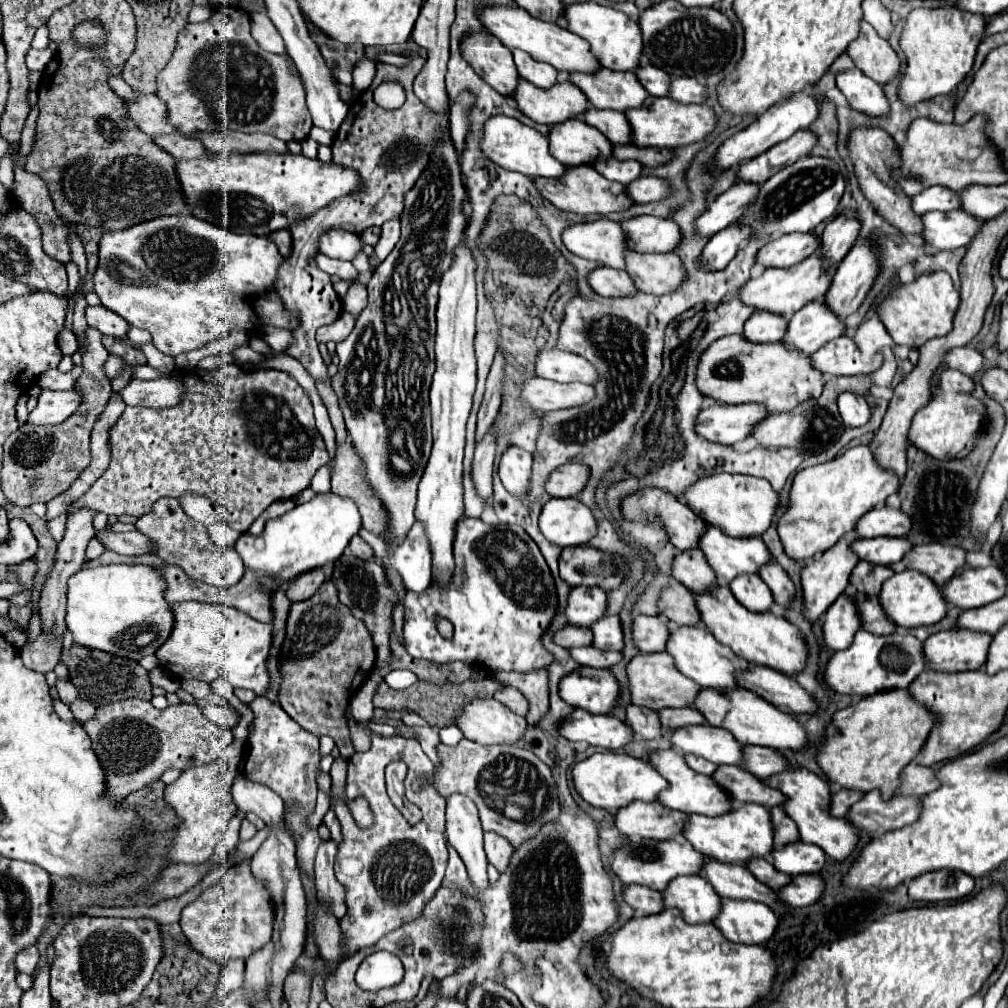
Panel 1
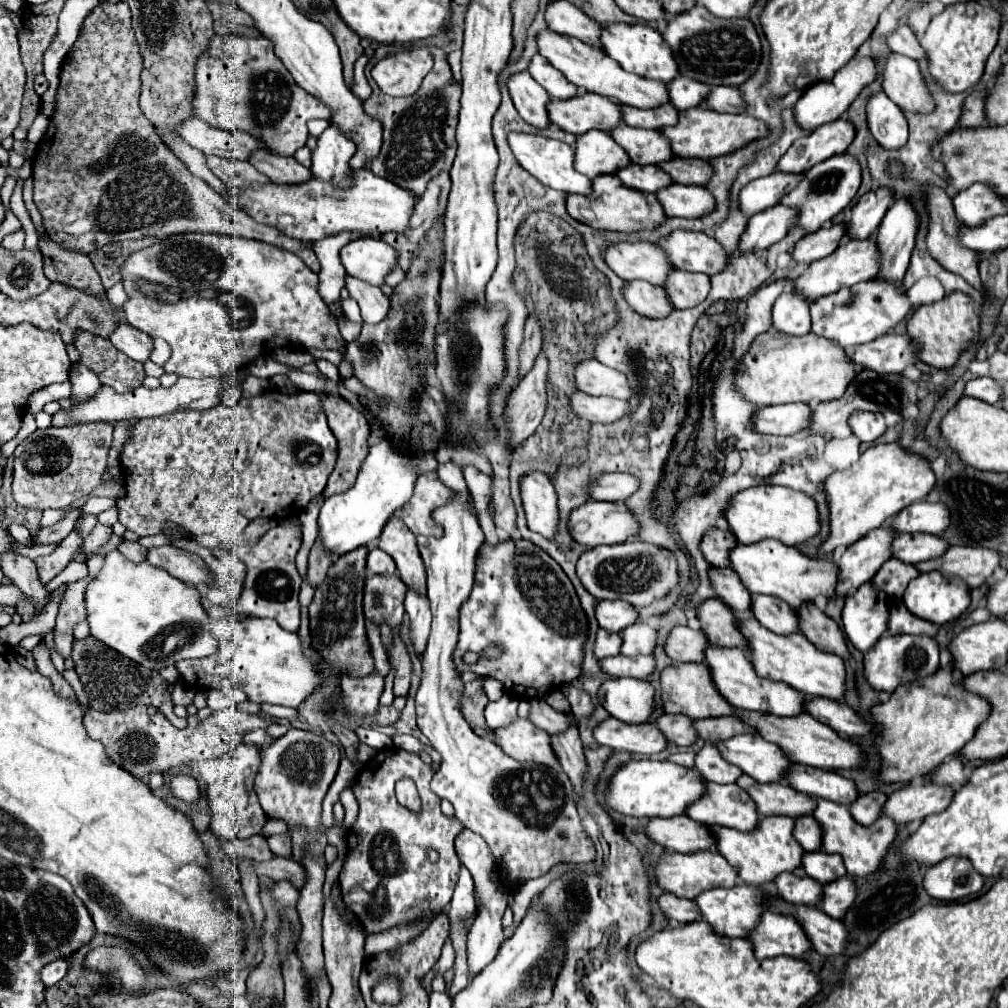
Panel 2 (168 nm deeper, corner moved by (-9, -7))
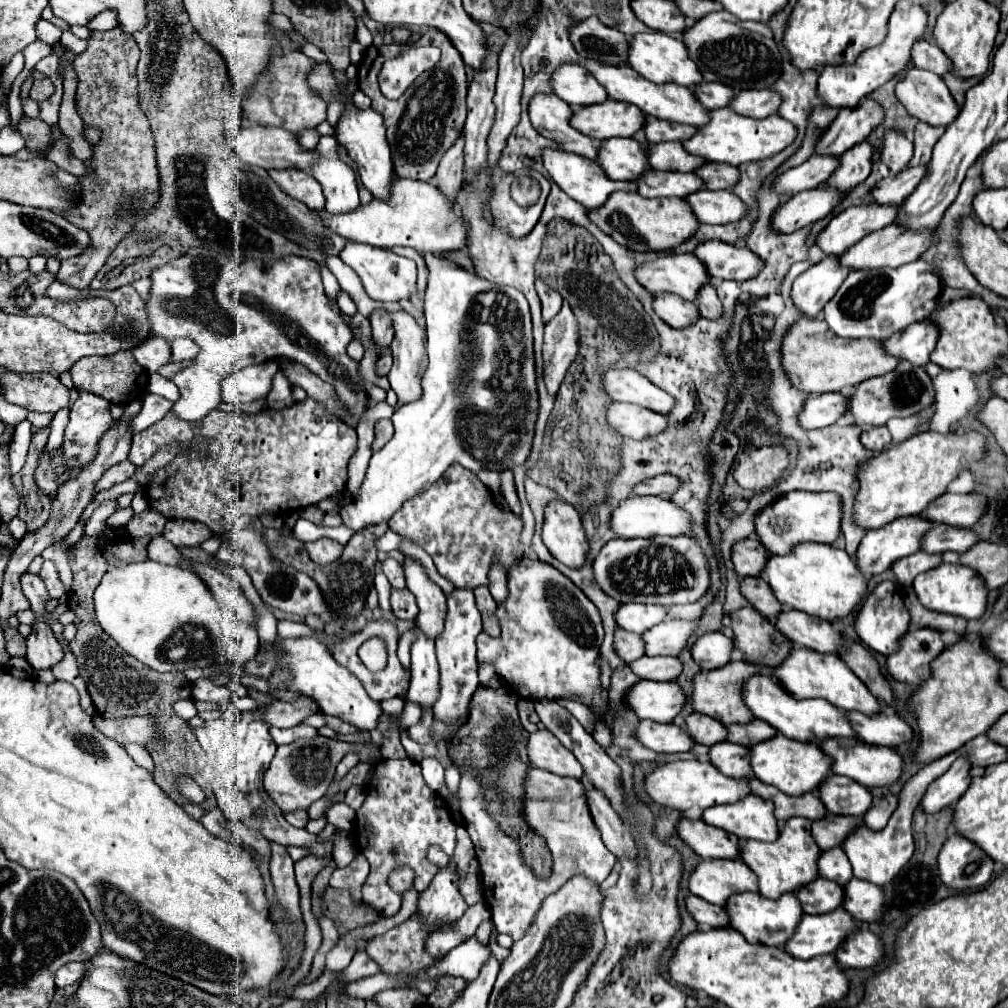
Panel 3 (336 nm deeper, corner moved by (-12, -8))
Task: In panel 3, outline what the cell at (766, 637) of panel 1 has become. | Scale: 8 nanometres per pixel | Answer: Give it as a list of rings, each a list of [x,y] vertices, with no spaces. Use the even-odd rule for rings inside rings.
[[[793,644],[787,658],[781,662],[781,666],[773,668],[771,676],[795,698],[823,698],[845,712],[849,712],[849,710],[857,710],[863,714],[877,714],[879,712],[877,698],[845,666],[845,662],[841,662],[841,658],[837,654],[817,654],[815,650],[801,648],[797,644]]]

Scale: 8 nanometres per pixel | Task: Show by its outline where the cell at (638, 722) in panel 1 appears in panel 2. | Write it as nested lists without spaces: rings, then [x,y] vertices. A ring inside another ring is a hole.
[[[662,715],[656,725],[674,745],[694,745],[698,739],[696,729],[692,727],[692,719],[684,715]]]

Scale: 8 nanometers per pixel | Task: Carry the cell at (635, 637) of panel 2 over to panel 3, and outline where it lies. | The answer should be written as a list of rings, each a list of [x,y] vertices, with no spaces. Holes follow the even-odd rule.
[[[665,620],[641,636],[645,642],[647,656],[677,656],[687,644],[691,632],[697,628],[695,622],[687,620]]]

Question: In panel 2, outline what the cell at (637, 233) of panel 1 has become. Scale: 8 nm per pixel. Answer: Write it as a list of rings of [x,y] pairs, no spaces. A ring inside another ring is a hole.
[[[674,231],[670,237],[660,239],[658,245],[666,251],[670,261],[674,263],[676,269],[684,271],[694,271],[694,273],[706,273],[706,275],[716,275],[722,273],[728,265],[728,253],[726,249],[710,235],[706,233],[696,233],[696,231]]]

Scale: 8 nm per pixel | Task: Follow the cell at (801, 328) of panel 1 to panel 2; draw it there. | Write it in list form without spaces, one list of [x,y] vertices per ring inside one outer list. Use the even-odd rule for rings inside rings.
[[[870,279],[862,281],[852,287],[840,287],[836,293],[820,297],[810,305],[812,313],[812,331],[818,337],[826,337],[842,345],[844,349],[852,349],[856,345],[868,343],[886,335],[894,329],[906,315],[910,313],[912,305],[902,289],[900,281],[884,281],[884,279]]]

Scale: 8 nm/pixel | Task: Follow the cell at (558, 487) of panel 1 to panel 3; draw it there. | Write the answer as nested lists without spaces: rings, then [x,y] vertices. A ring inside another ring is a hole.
[[[663,474],[663,476],[653,476],[653,478],[647,478],[645,482],[637,484],[633,488],[633,494],[635,496],[647,496],[647,494],[671,494],[673,490],[677,490],[679,486],[679,480],[675,476],[669,476],[669,474]]]

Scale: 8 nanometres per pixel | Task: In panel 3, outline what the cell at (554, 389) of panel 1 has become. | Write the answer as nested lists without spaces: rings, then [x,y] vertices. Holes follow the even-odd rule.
[[[611,402],[605,414],[607,414],[609,426],[613,426],[621,436],[631,436],[637,440],[665,430],[665,424],[667,424],[665,414],[657,414],[653,410],[645,410],[633,404]]]

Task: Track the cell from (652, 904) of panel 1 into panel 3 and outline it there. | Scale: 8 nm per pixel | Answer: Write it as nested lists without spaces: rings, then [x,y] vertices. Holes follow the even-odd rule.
[[[693,894],[685,898],[685,908],[693,916],[693,920],[701,926],[707,924],[711,928],[717,928],[717,926],[727,926],[727,922],[729,922],[729,918],[721,906],[705,902]]]

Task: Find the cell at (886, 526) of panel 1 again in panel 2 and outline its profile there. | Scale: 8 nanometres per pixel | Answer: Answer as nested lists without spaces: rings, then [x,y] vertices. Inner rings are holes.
[[[918,501],[906,507],[890,521],[890,527],[894,527],[898,533],[942,535],[948,529],[948,525],[950,525],[950,511],[940,501],[936,503]]]

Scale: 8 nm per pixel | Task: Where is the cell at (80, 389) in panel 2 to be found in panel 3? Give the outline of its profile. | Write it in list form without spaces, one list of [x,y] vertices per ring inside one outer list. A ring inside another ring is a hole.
[[[77,390],[77,400],[71,406],[71,420],[65,428],[65,458],[79,456],[75,464],[81,470],[89,464],[99,448],[99,438],[107,432],[113,422],[109,414],[109,402],[97,394],[89,394],[89,390]]]

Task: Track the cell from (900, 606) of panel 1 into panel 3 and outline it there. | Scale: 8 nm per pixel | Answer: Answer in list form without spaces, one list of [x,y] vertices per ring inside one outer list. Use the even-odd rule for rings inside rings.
[[[941,564],[933,570],[923,572],[915,578],[913,588],[915,588],[919,602],[925,608],[935,610],[935,612],[943,612],[943,614],[961,616],[967,620],[979,618],[987,606],[987,588],[985,588],[981,576],[977,576],[975,570],[961,566],[961,564]]]

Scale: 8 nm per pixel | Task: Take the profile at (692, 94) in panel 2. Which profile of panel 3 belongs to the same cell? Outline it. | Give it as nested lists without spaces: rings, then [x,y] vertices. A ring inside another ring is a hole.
[[[701,82],[695,86],[695,96],[707,110],[715,110],[729,104],[729,100],[733,98],[733,90],[719,82]]]

